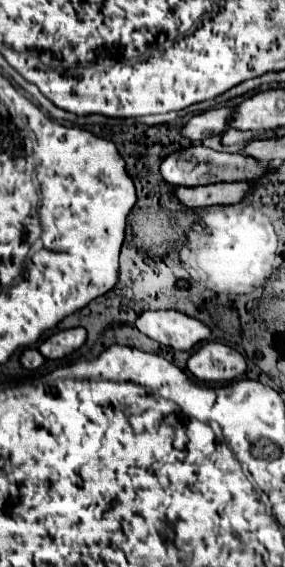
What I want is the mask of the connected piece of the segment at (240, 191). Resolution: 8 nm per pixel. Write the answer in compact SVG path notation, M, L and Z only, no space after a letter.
M237 181L237 183L217 183L203 187L175 187L173 195L179 199L181 205L195 209L195 207L239 203L249 189L251 189L249 183Z

